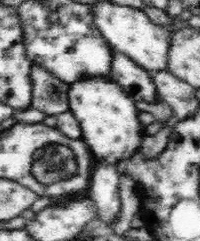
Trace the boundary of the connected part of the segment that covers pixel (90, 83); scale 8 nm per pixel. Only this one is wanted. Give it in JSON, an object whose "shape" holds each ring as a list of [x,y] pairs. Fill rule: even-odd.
{"shape":[[[84,74],[68,84],[69,109],[76,115],[82,131],[81,139],[92,155],[108,157],[116,164],[120,156],[134,152],[143,142],[145,129],[137,118],[135,99],[122,89],[109,74]]]}

